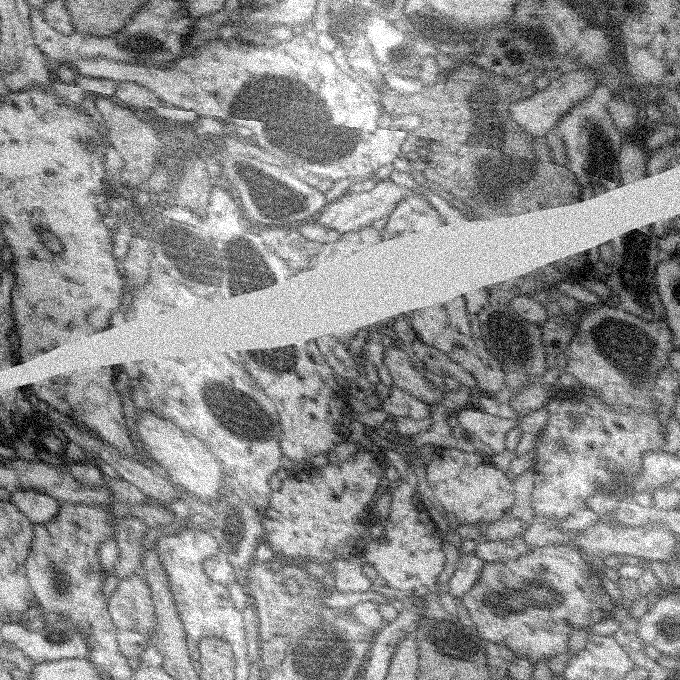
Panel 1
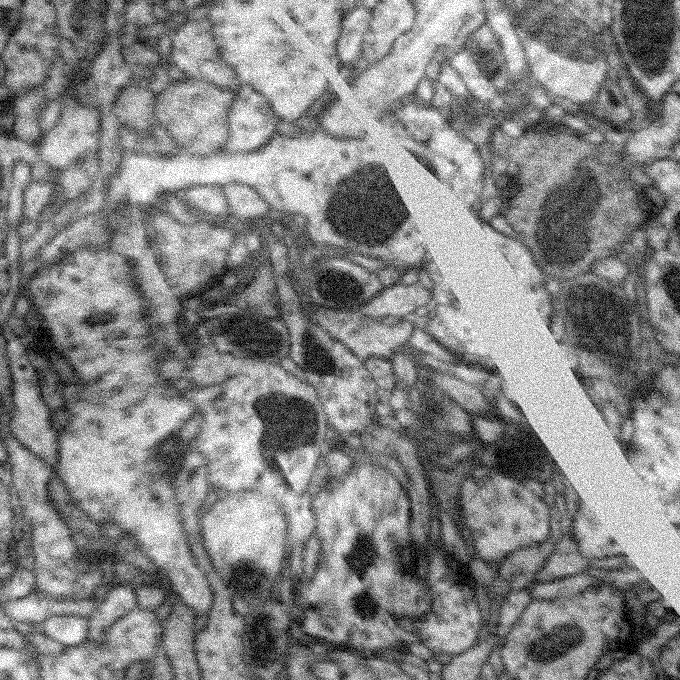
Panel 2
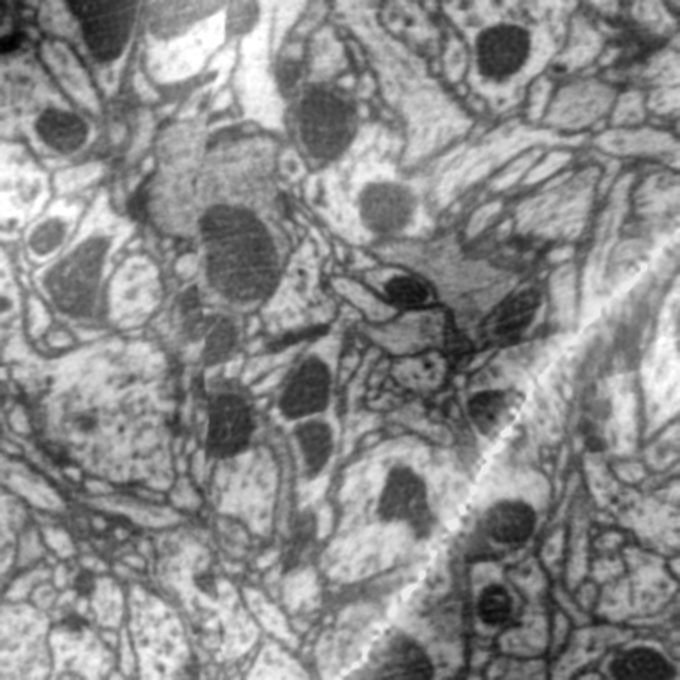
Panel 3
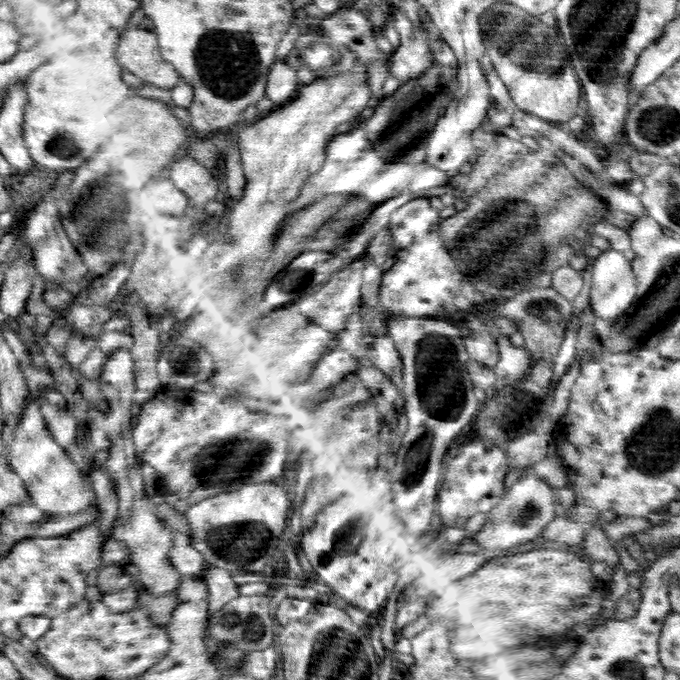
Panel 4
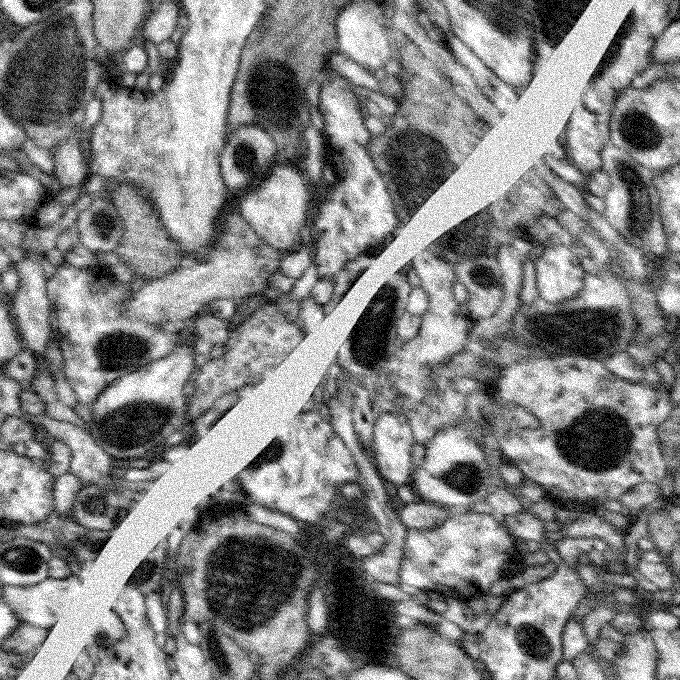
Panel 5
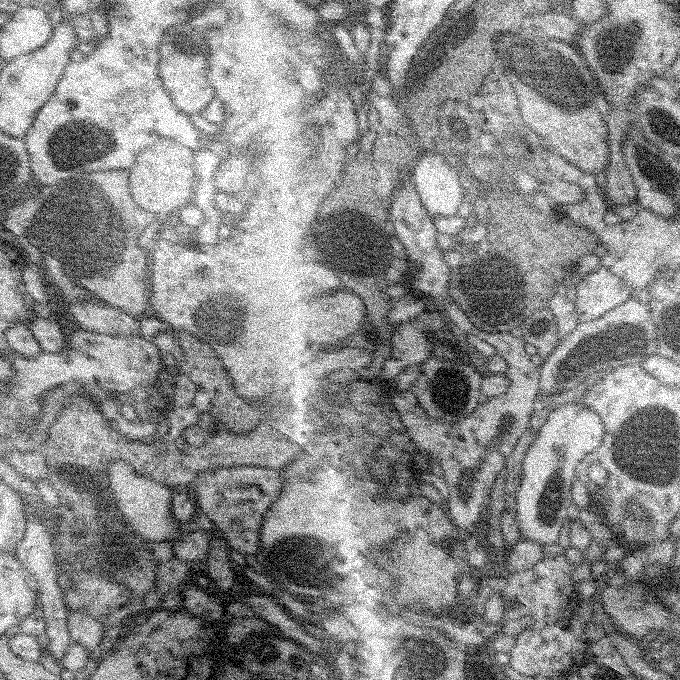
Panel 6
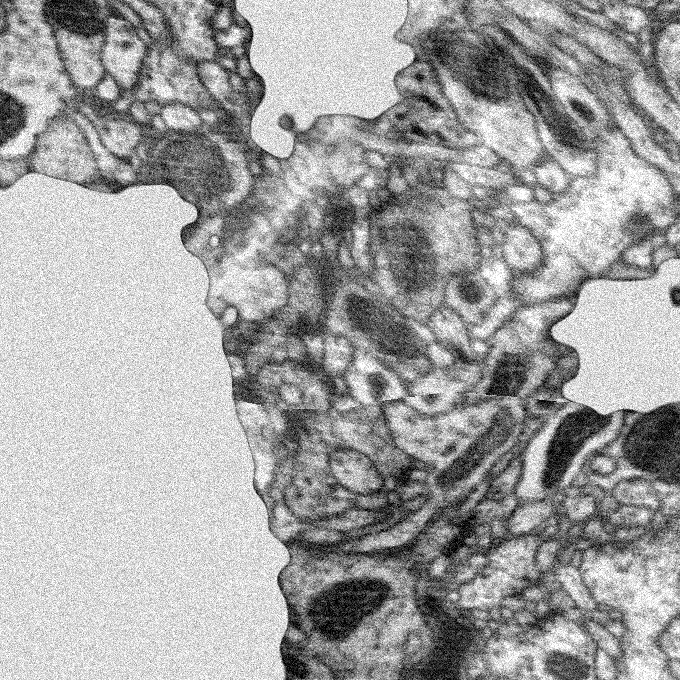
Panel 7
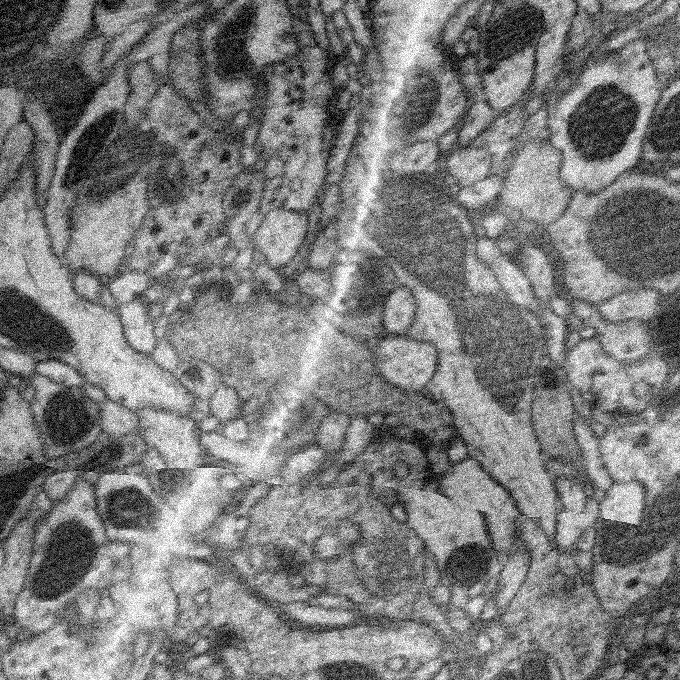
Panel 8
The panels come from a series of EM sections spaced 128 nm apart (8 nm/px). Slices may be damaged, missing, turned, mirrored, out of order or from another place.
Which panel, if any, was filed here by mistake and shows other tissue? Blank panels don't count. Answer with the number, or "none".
none

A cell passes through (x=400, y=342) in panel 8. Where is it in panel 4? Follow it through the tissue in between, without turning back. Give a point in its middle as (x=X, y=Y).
(x=336, y=305)

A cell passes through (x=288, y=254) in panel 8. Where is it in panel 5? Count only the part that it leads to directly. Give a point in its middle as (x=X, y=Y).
(x=360, y=34)

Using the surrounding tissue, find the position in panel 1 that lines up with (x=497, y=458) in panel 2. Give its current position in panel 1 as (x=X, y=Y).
(x=464, y=438)

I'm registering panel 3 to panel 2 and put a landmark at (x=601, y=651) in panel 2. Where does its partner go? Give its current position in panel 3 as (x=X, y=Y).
(x=172, y=594)

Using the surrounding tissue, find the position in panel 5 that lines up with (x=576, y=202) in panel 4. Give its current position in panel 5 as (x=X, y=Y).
(x=536, y=192)

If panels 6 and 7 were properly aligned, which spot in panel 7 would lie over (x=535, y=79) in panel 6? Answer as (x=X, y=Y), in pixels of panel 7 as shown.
(x=443, y=58)

